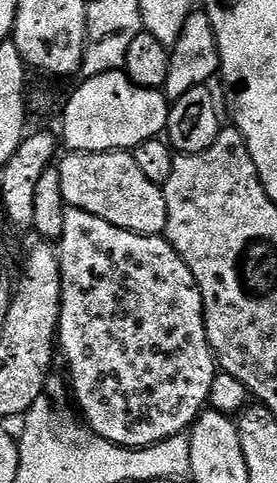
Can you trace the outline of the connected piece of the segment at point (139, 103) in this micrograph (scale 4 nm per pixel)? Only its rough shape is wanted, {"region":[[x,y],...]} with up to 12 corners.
{"region":[[122,70],[69,95],[71,153],[128,152],[167,129],[163,91]]}

